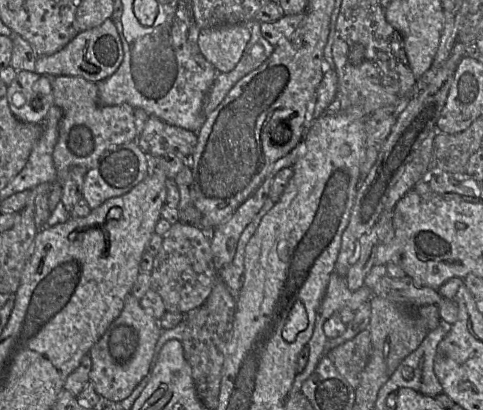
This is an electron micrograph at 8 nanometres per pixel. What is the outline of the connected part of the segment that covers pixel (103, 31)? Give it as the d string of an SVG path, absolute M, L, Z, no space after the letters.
M107 19L105 22L95 28L79 32L63 49L52 54L38 56L35 64L35 72L39 75L53 75L53 76L75 76L86 79L90 82L98 83L115 73L121 65L124 57L122 42L118 34L117 28L112 19Z

